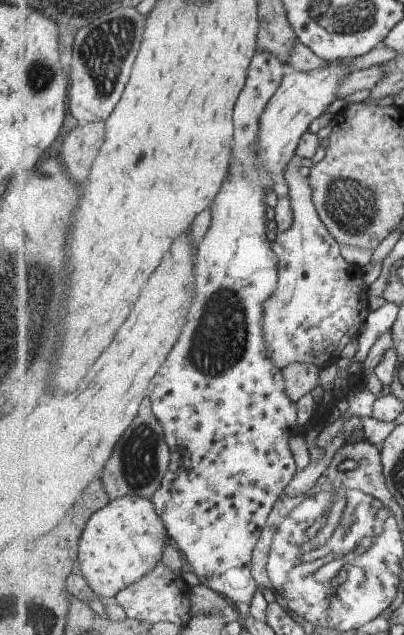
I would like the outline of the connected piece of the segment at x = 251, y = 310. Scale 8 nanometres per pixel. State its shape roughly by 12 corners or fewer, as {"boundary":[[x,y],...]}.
{"boundary":[[256,52],[189,324],[148,396],[172,451],[152,498],[200,584],[252,558],[297,464],[269,355],[280,285]]}

